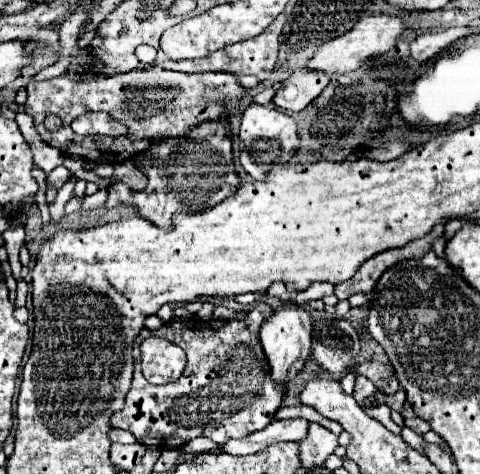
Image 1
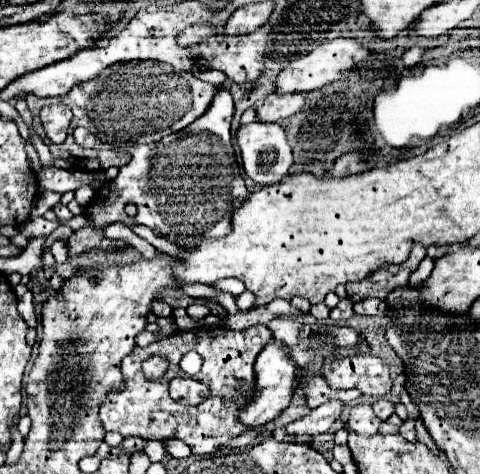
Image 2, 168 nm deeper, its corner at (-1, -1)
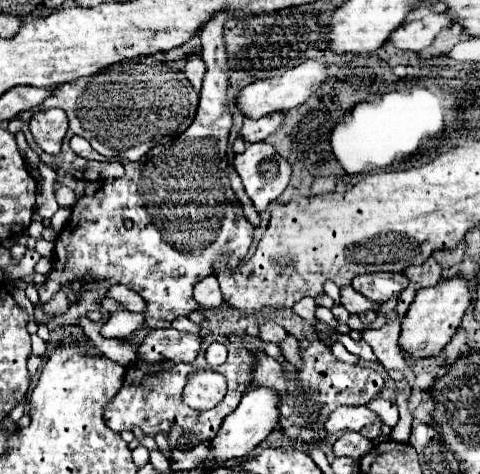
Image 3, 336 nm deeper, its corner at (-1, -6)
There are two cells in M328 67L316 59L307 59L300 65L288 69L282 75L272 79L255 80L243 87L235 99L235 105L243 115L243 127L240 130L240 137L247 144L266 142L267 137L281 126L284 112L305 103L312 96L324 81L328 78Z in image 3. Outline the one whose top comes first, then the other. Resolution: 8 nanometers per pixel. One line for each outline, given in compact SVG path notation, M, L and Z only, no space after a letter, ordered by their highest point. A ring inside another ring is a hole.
M307 59L300 65L288 69L282 75L272 79L255 80L243 87L235 99L235 105L245 118L259 119L270 115L272 112L287 112L305 103L312 96L324 81L328 78L328 67L316 59Z
M272 112L257 120L245 118L240 137L247 144L266 142L267 137L281 126L283 118L284 112Z

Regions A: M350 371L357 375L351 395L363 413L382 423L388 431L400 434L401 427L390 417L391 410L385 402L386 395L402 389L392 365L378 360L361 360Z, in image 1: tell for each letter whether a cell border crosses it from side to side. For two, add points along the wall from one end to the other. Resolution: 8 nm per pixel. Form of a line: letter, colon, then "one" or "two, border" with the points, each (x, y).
A: two, border (357, 376), (365, 376), (385, 395)

